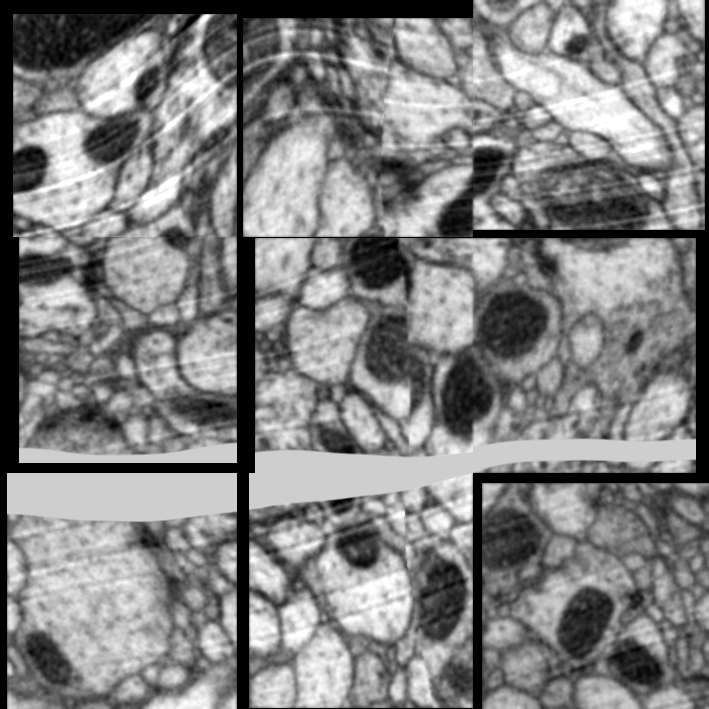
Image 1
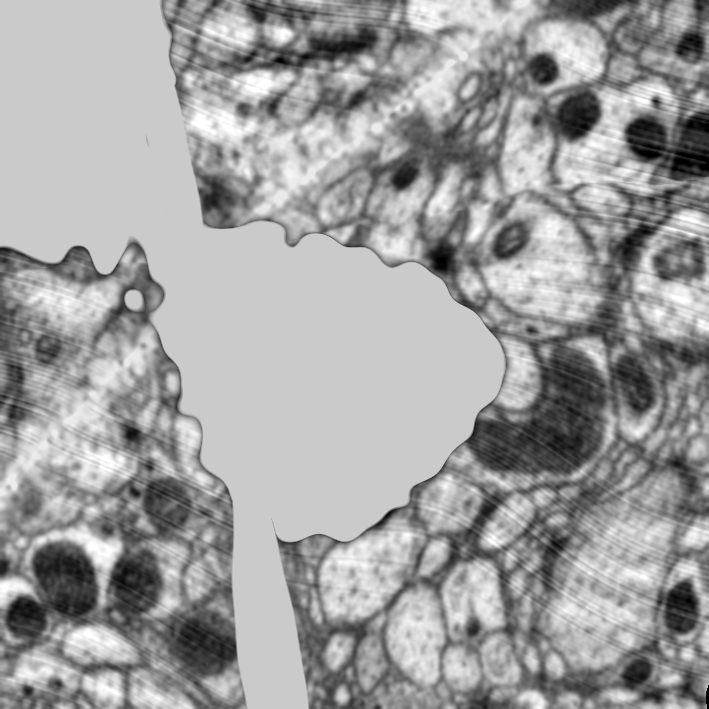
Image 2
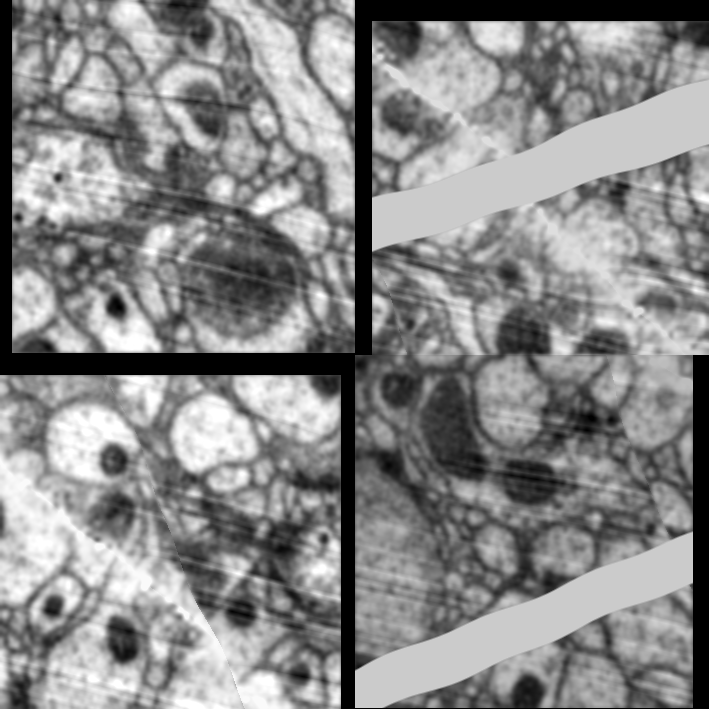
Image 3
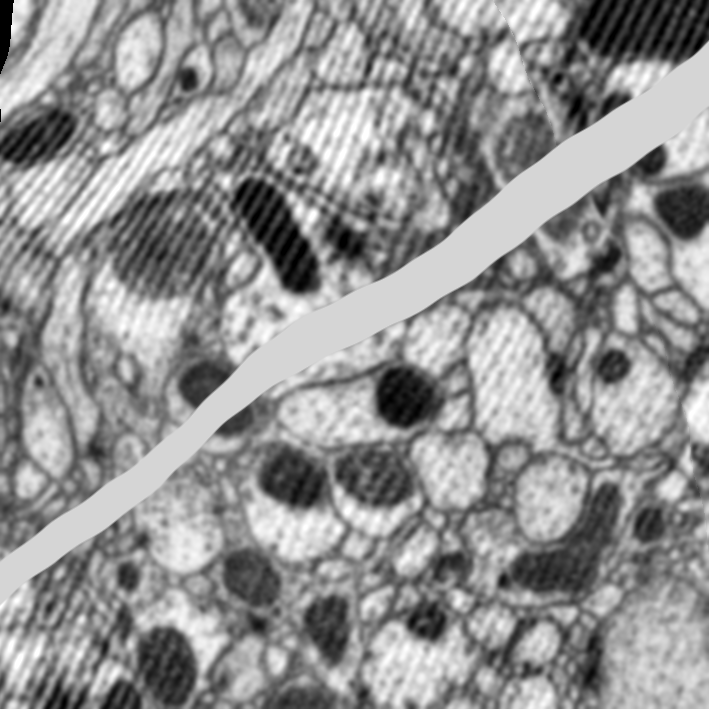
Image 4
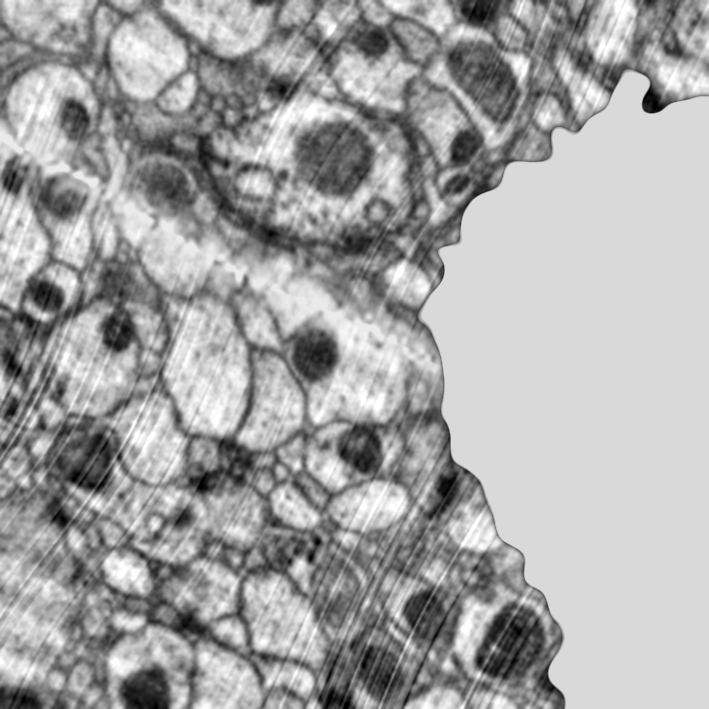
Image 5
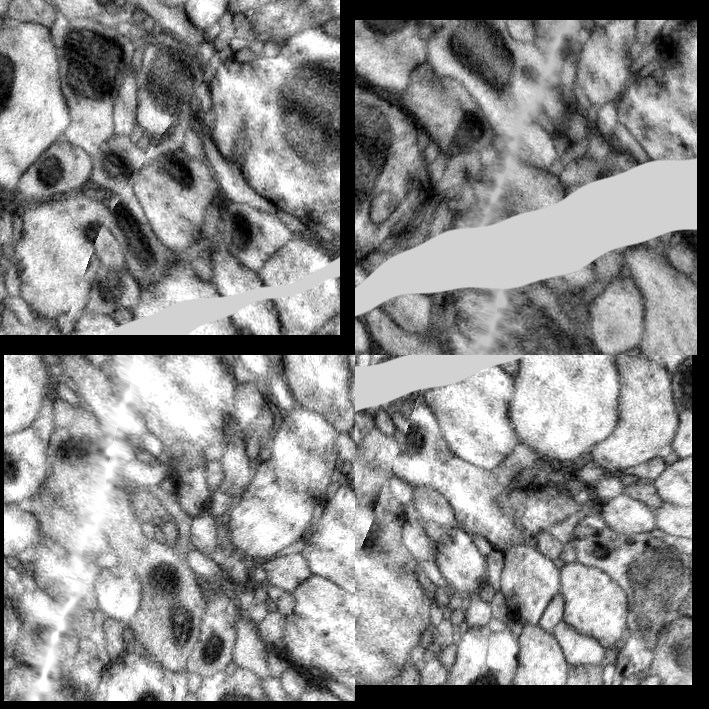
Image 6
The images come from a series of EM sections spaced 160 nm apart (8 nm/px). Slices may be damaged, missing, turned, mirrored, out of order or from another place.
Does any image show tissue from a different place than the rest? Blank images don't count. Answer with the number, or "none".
none

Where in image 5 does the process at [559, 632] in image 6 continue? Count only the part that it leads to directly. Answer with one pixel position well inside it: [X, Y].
[275, 674]

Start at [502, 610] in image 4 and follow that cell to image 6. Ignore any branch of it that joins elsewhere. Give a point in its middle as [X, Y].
[530, 582]

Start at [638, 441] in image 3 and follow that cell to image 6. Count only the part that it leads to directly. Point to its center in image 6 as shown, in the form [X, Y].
[648, 422]

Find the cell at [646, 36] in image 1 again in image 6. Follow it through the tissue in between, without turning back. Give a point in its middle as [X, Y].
[603, 65]

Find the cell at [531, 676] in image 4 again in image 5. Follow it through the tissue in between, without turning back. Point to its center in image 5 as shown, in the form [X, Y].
[148, 669]

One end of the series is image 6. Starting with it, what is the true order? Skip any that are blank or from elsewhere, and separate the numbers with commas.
6, 5, 3, 2, 4, 1

